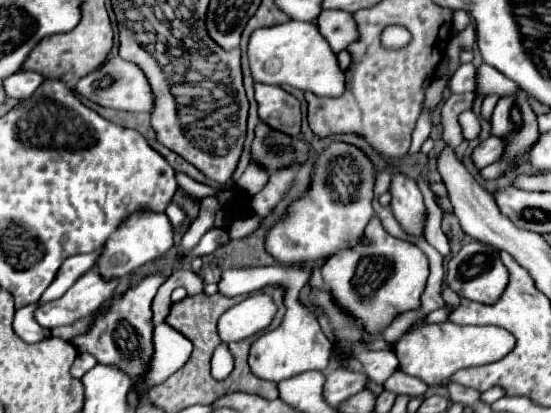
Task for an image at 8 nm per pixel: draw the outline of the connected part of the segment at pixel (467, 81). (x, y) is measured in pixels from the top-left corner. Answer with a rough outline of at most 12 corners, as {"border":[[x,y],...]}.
{"border":[[461,64],[449,78],[451,92],[475,90],[475,66]]}

